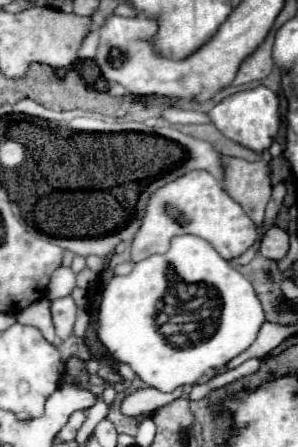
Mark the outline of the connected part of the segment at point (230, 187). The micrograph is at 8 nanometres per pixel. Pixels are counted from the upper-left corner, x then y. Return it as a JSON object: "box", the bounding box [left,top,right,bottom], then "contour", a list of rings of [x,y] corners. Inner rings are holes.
{"box":[222,152,272,224],"contour":[[[264,152],[264,156],[256,162],[222,156],[224,164],[222,186],[236,202],[240,202],[240,206],[256,224],[262,224],[264,208],[272,192],[270,166],[268,166],[270,158],[272,156],[268,152]]]}

